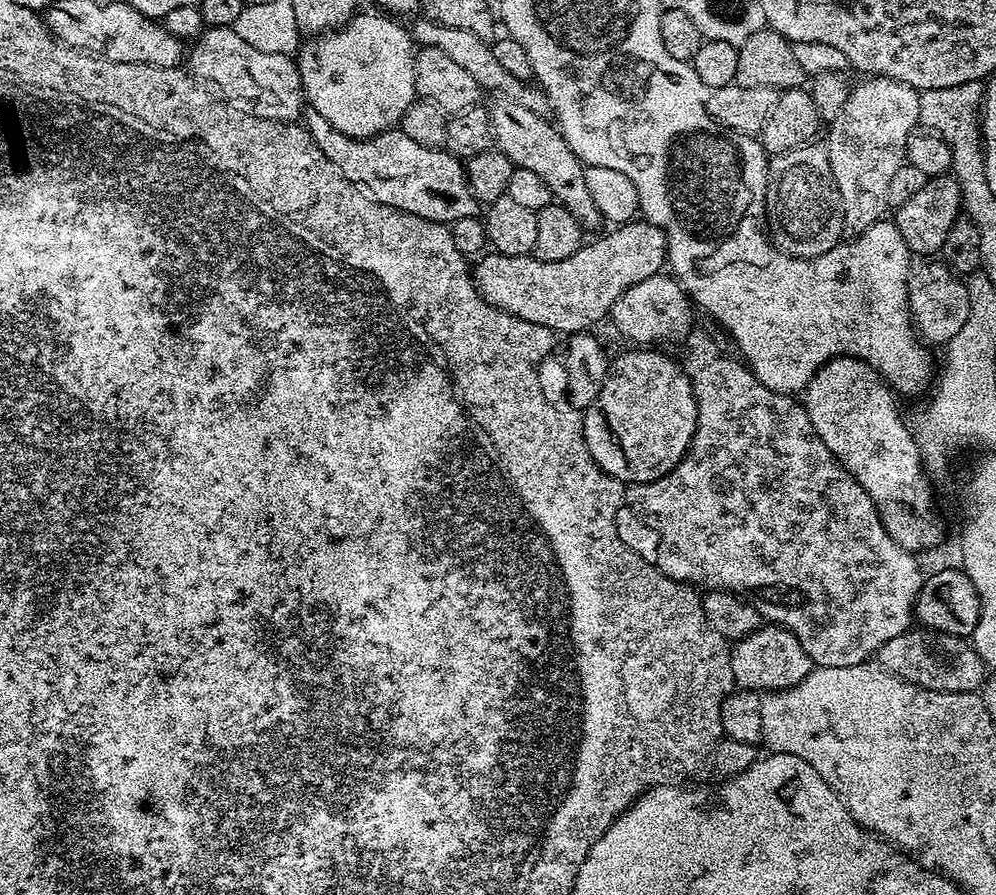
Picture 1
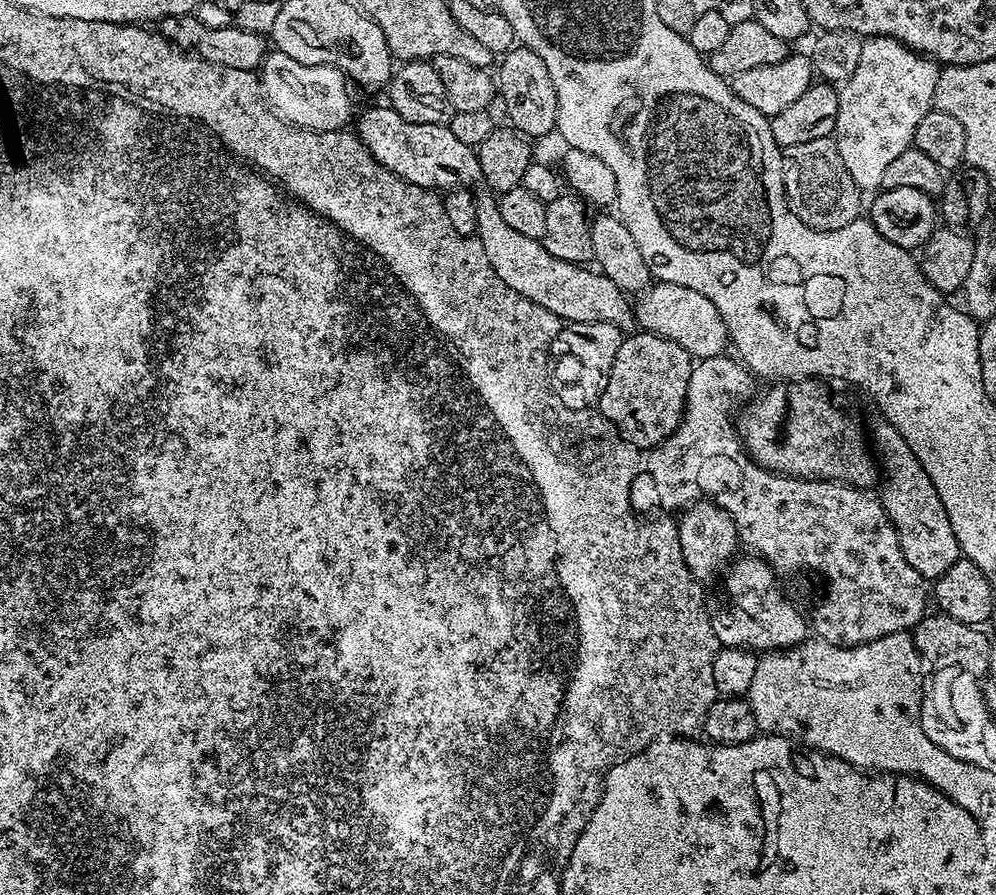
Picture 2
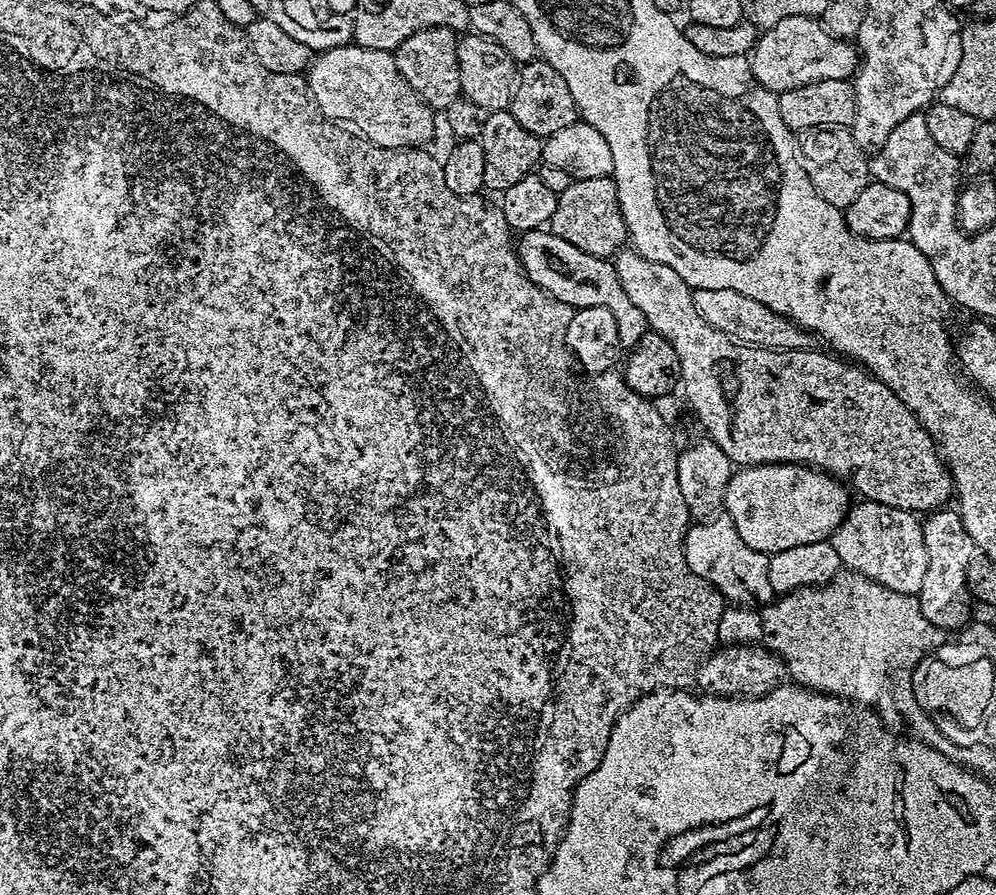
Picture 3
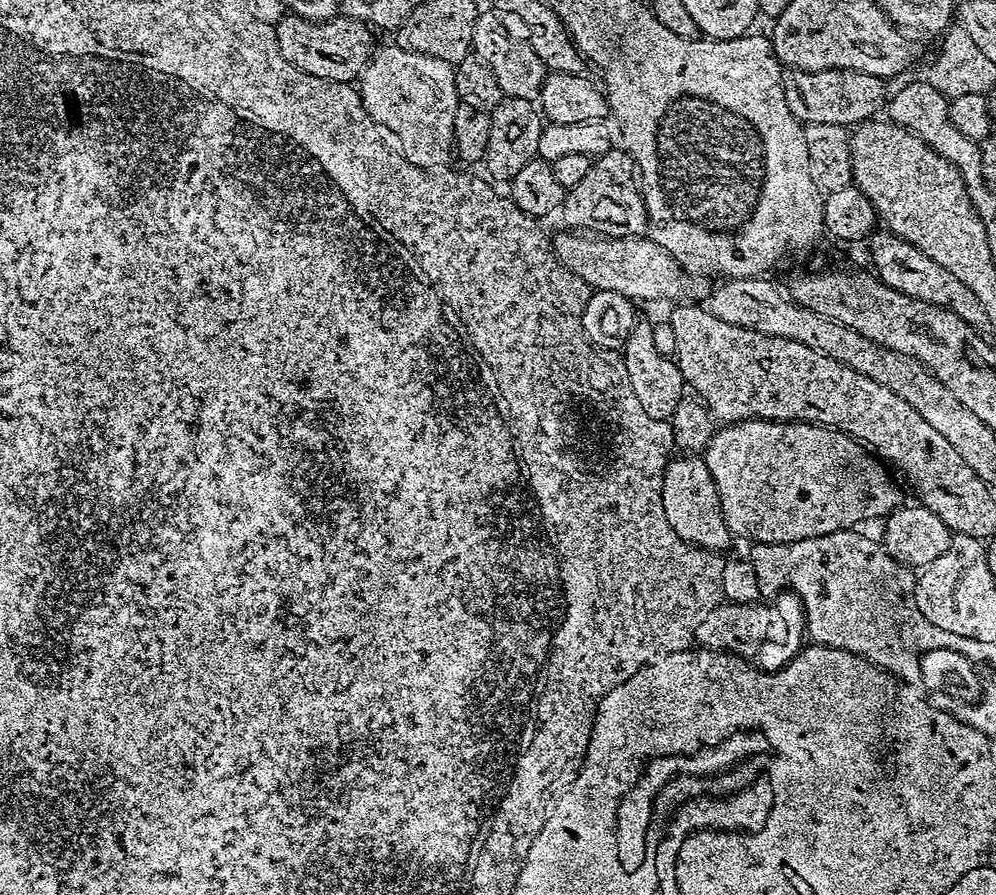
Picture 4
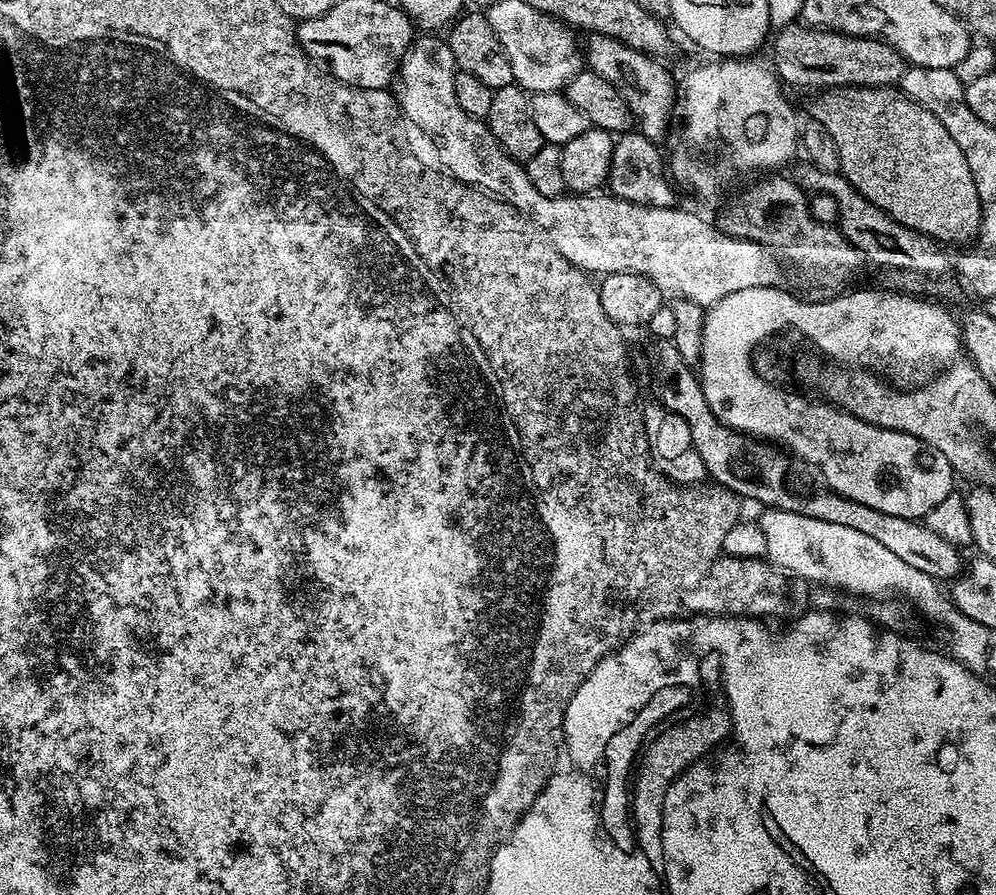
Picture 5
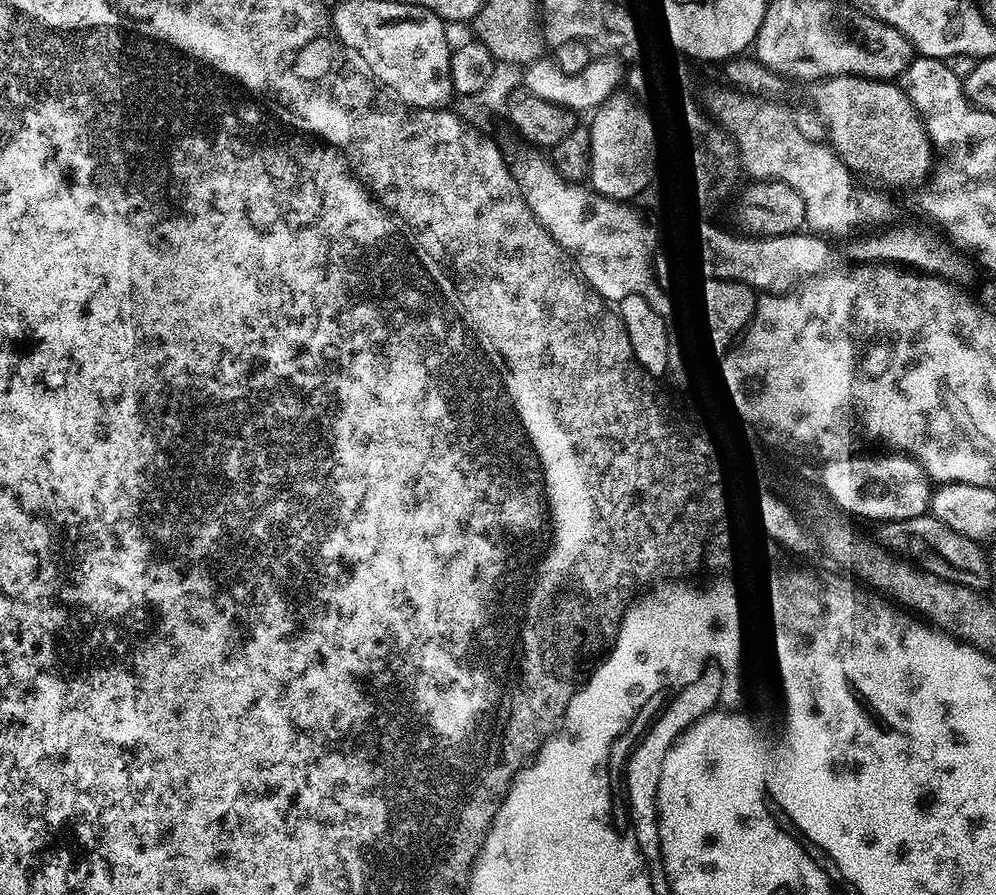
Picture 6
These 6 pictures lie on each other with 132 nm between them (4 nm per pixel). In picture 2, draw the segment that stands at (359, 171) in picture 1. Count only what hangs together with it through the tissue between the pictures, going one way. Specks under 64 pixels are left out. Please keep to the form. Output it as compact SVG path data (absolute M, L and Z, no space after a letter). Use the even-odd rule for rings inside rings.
M383 106L384 108L370 108L366 112L358 116L358 124L360 120L360 128L358 127L358 135L360 140L370 150L370 154L380 165L386 170L390 170L394 174L398 174L406 182L410 182L414 186L422 186L423 188L431 188L433 190L451 190L459 189L461 186L473 186L472 184L480 184L482 177L480 174L480 158L477 149L466 146L466 142L460 139L448 129L447 124L419 124L418 122L406 122L406 118L398 115L391 106ZM484 190L475 199L475 235L486 250L490 266L494 266L494 274L498 274L498 278L502 278L502 282L506 282L510 290L530 298L530 302L538 302L538 306L546 306L546 310L568 324L612 323L624 334L631 333L637 327L634 304L626 295L625 289L610 282L610 278L606 278L599 270L591 272L591 267L554 258L540 240L531 240L508 226L503 221L497 197L491 191Z

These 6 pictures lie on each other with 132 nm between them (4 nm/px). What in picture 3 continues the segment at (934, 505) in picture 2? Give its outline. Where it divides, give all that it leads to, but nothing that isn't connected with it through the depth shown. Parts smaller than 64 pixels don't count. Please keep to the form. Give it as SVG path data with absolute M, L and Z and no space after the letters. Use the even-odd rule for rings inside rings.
M945 506L923 517L926 551L929 555L926 575L922 578L918 597L922 614L945 630L963 629L974 616L974 599L967 586L967 566L978 552L976 543L966 534L959 511Z

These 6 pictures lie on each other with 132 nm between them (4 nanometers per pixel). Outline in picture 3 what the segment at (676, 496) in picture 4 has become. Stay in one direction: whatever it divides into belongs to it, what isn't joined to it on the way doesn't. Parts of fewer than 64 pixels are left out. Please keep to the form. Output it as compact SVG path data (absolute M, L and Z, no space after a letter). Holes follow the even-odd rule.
M727 514L693 523L684 536L684 557L691 572L707 581L723 599L744 602L760 588L768 586L769 555L748 547Z

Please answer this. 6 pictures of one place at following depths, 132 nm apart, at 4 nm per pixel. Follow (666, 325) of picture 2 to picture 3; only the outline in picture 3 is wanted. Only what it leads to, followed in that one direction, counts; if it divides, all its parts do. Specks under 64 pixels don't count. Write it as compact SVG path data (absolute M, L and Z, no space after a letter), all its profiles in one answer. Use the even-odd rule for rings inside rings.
M698 288L693 291L692 297L695 309L706 322L740 343L772 349L802 349L811 345L811 335L793 324L788 317L777 314L764 303L758 302L754 298L748 298L736 290L702 290Z

